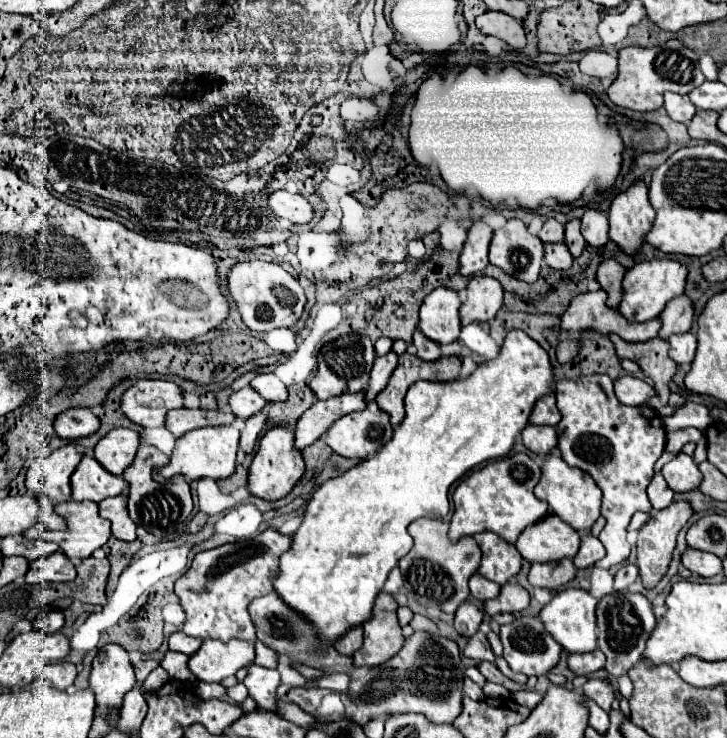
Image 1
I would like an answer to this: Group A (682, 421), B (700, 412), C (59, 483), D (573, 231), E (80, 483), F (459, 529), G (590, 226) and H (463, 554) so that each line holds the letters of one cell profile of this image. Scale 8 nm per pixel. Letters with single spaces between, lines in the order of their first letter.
A B
C
D
E
F
G
H

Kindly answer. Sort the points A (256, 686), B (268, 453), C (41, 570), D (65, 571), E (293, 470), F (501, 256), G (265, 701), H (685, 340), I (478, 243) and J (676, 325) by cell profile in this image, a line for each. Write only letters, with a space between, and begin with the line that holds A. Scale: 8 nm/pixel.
A G
B E
C D
F
H
I
J

